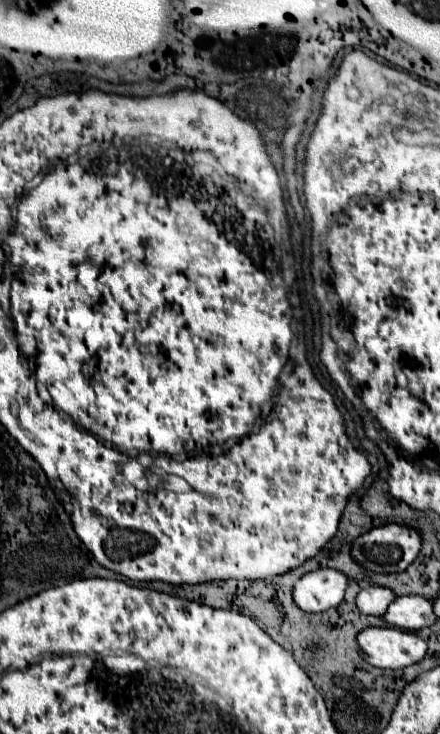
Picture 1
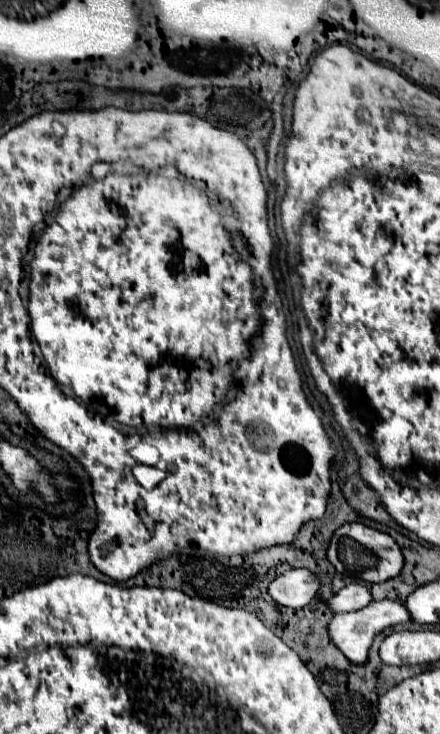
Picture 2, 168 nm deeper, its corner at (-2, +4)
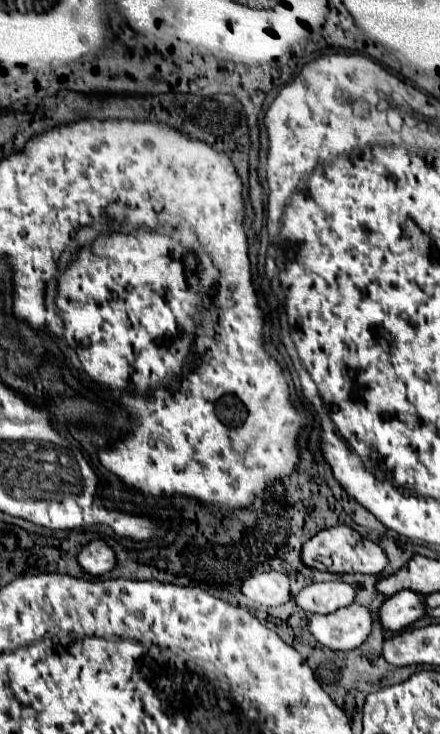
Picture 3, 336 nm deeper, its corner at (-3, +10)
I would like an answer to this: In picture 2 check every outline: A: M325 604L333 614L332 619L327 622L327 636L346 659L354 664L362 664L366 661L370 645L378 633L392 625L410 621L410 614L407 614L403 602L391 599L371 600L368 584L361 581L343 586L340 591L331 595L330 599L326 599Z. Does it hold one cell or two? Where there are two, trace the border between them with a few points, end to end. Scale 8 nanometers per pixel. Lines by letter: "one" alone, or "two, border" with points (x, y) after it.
A: two, border (370, 599), (358, 610), (335, 612), (333, 614)

